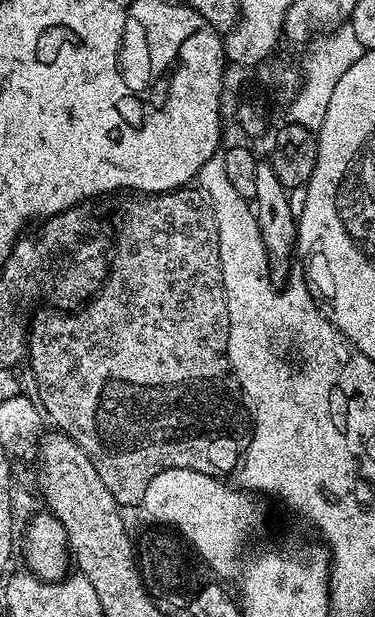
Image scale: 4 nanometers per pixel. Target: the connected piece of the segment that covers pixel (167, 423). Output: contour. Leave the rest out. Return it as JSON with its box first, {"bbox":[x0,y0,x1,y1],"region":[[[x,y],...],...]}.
{"bbox":[30,188,249,508],"region":[[[195,188],[168,190],[165,194],[136,198],[139,199],[124,208],[123,215],[119,218],[119,226],[114,231],[120,238],[118,262],[115,263],[111,285],[103,292],[103,296],[91,300],[74,312],[66,312],[62,317],[41,313],[36,319],[30,319],[35,323],[34,365],[42,387],[43,401],[47,403],[51,414],[65,427],[63,433],[69,435],[83,449],[85,456],[89,456],[93,468],[97,468],[97,476],[101,476],[105,488],[113,492],[113,496],[123,508],[138,507],[145,496],[145,488],[149,488],[149,480],[153,480],[157,472],[165,472],[165,468],[189,468],[216,476],[230,475],[238,467],[249,445],[249,414],[237,397],[231,366],[227,363],[229,308],[221,276],[219,229],[215,223],[215,213],[211,211],[210,201]]]}

